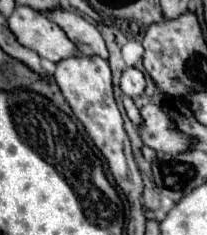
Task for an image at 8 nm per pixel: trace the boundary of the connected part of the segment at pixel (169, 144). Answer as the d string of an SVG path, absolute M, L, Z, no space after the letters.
M147 103L141 107L143 125L139 127L139 135L143 145L155 149L157 153L183 153L191 147L191 141L183 137L183 133L171 129L171 119L161 111L159 105Z

